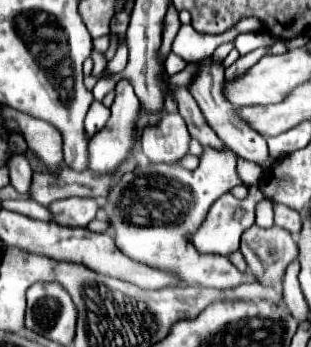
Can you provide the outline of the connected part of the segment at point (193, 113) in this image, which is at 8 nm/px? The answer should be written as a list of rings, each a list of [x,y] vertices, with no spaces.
[[[184,86],[174,88],[174,100],[178,102],[178,112],[184,118],[192,138],[196,138],[202,146],[210,146],[214,150],[226,150],[224,142],[214,134],[214,130],[210,130],[210,126],[206,126],[206,120],[188,88]]]

